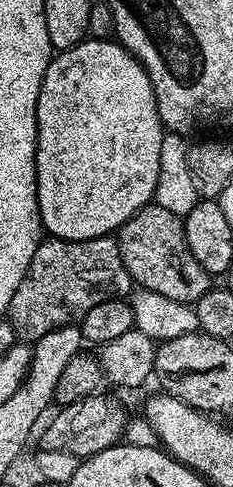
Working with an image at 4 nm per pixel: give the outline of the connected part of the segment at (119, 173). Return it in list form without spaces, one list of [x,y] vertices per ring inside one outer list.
[[[89,36],[85,41],[71,48],[54,53],[41,81],[37,105],[37,199],[44,233],[68,242],[86,242],[92,238],[103,238],[120,231],[123,223],[131,220],[143,207],[154,201],[156,182],[160,174],[160,148],[163,147],[166,133],[165,127],[161,124],[159,108],[148,72],[142,68],[141,61],[120,42]]]

